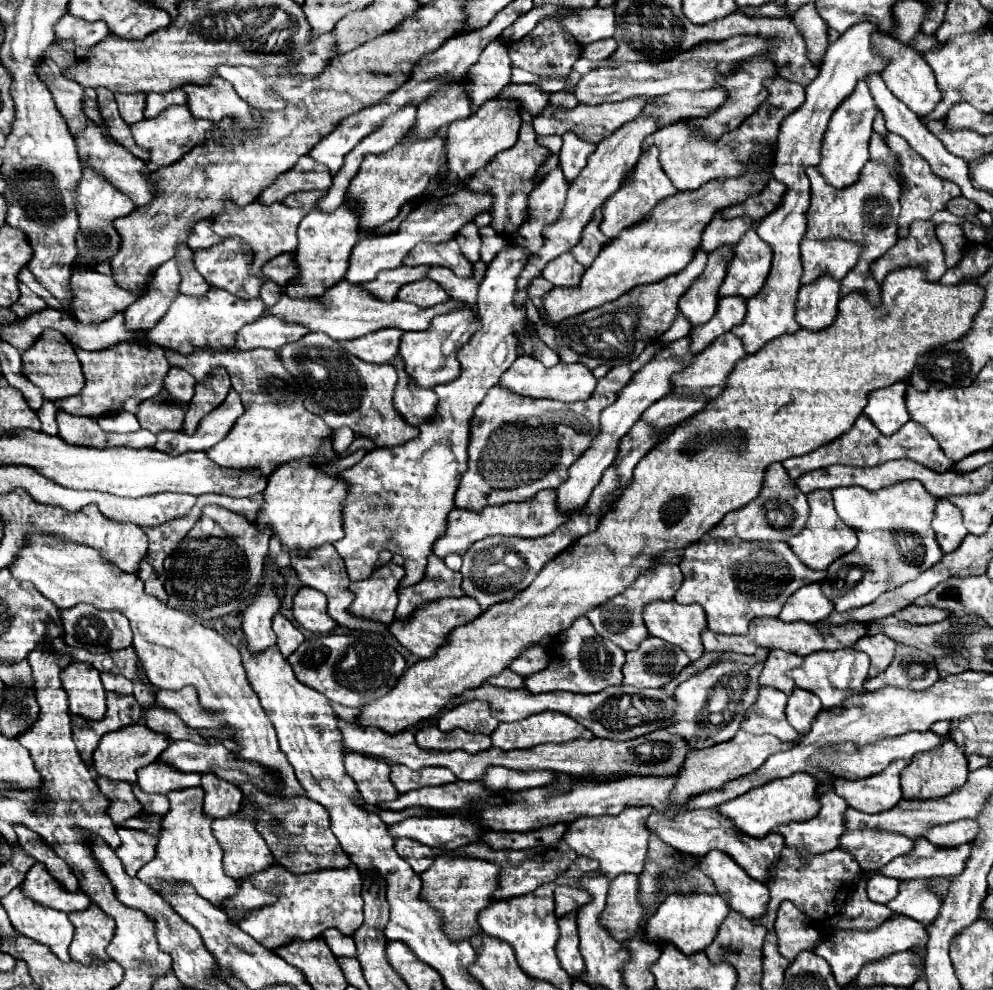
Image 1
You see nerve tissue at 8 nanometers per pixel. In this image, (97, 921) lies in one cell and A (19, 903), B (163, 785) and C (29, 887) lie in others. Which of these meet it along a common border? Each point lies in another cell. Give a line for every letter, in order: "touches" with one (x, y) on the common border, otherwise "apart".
A: touches (72, 935)
B: apart
C: touches (80, 909)

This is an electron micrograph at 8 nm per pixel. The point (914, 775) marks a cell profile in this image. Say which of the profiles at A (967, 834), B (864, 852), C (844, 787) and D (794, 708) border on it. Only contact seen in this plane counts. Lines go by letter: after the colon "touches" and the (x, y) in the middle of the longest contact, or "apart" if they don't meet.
A: apart
B: apart
C: touches (900, 779)
D: apart

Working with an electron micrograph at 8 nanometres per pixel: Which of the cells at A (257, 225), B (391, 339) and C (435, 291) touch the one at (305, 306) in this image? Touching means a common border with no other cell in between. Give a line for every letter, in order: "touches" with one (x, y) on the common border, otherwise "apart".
A: apart
B: touches (373, 331)
C: touches (419, 306)

